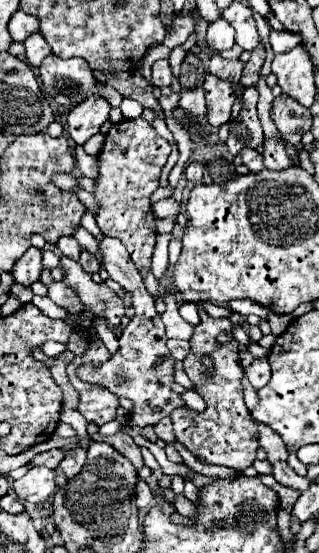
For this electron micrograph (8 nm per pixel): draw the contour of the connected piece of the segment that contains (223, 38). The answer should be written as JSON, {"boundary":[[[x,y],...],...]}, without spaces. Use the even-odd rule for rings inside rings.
{"boundary":[[[219,18],[215,24],[209,24],[209,30],[207,30],[207,46],[209,46],[209,50],[215,52],[215,54],[221,52],[221,50],[229,50],[235,44],[233,34],[235,34],[233,26],[223,18]]]}

